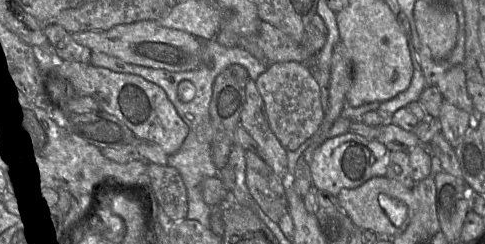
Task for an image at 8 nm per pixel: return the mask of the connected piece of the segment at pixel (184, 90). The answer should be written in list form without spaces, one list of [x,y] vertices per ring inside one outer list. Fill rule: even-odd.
[[[215,39],[203,41],[201,63],[193,70],[171,72],[165,69],[155,69],[141,65],[126,63],[121,59],[102,52],[92,51],[91,64],[96,67],[107,68],[118,73],[139,75],[144,79],[160,86],[174,105],[179,116],[189,128],[180,149],[168,157],[167,165],[176,168],[187,190],[188,211],[186,219],[197,220],[203,226],[210,228],[211,207],[202,197],[201,183],[205,178],[219,176],[219,170],[211,158],[211,146],[213,140],[213,128],[209,114],[209,106],[212,97],[213,83],[215,78],[229,66],[239,64],[245,67],[250,79],[256,81],[266,71],[267,66],[248,51],[240,47],[225,47]]]

